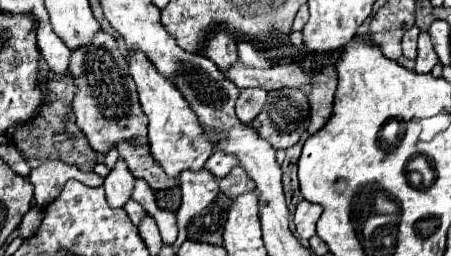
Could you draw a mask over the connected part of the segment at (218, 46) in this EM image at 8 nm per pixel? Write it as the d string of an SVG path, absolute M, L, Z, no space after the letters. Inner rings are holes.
M218 30L210 36L210 40L204 46L204 52L210 60L214 60L214 64L218 66L220 72L228 70L228 66L234 66L238 62L236 42L234 42L232 34L222 32L222 30Z

